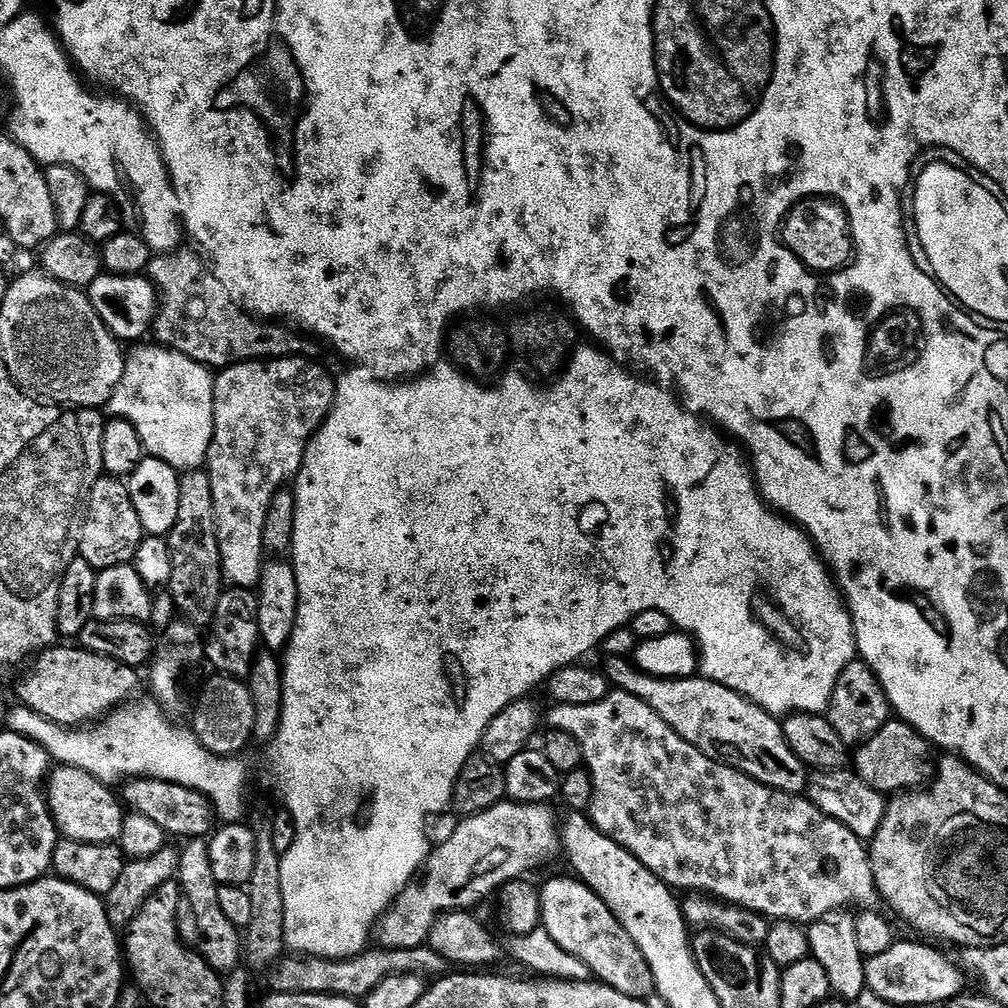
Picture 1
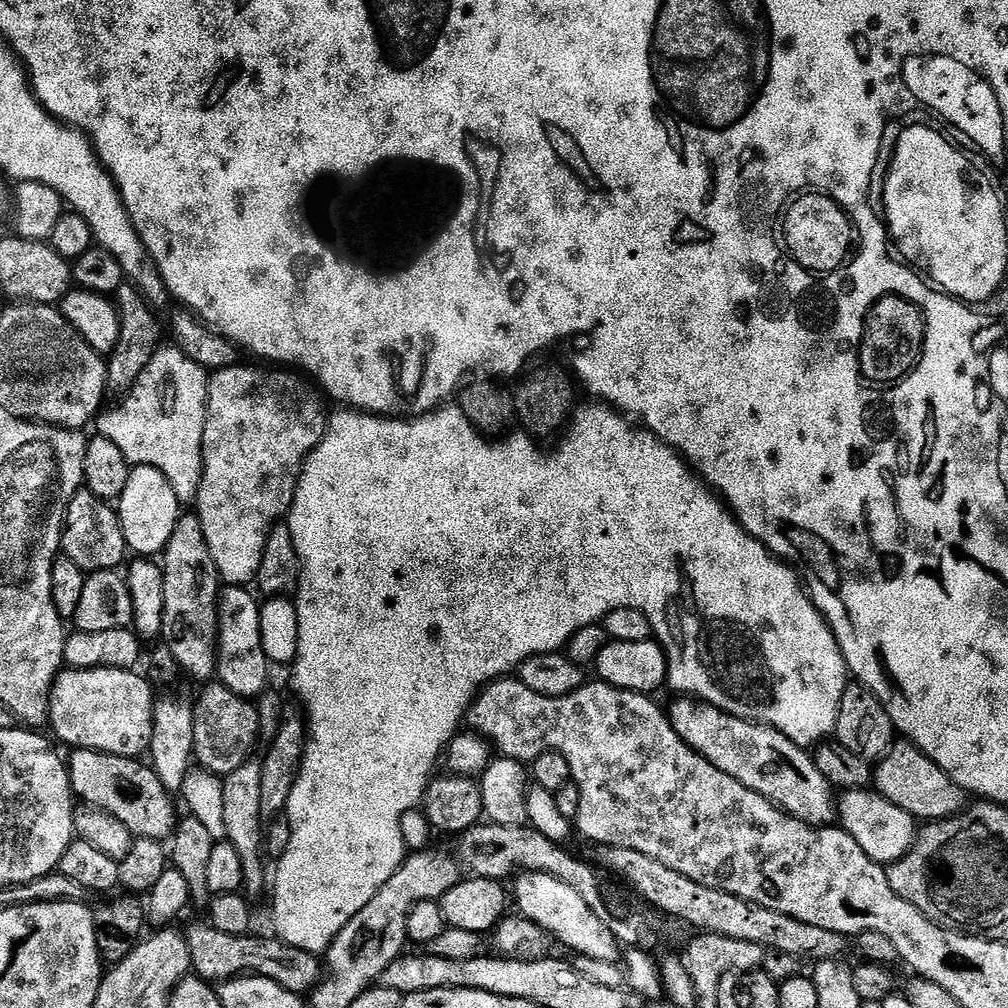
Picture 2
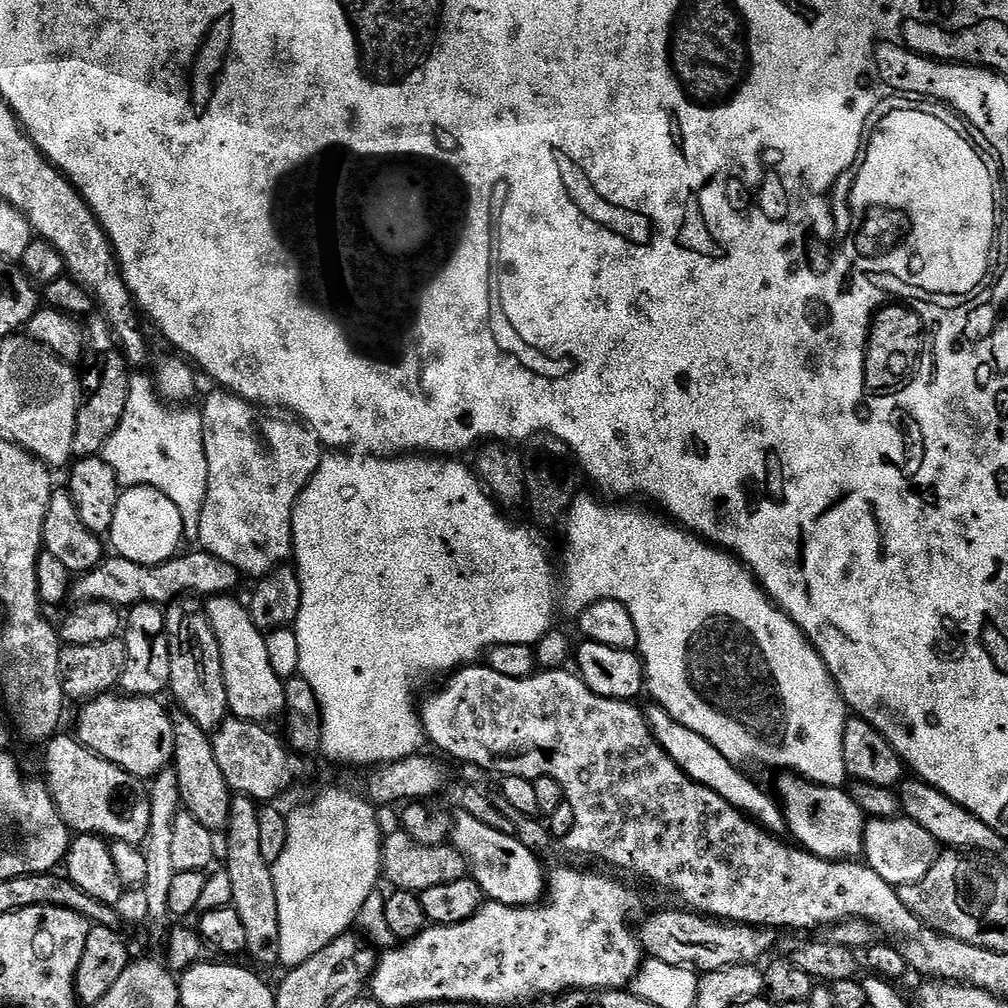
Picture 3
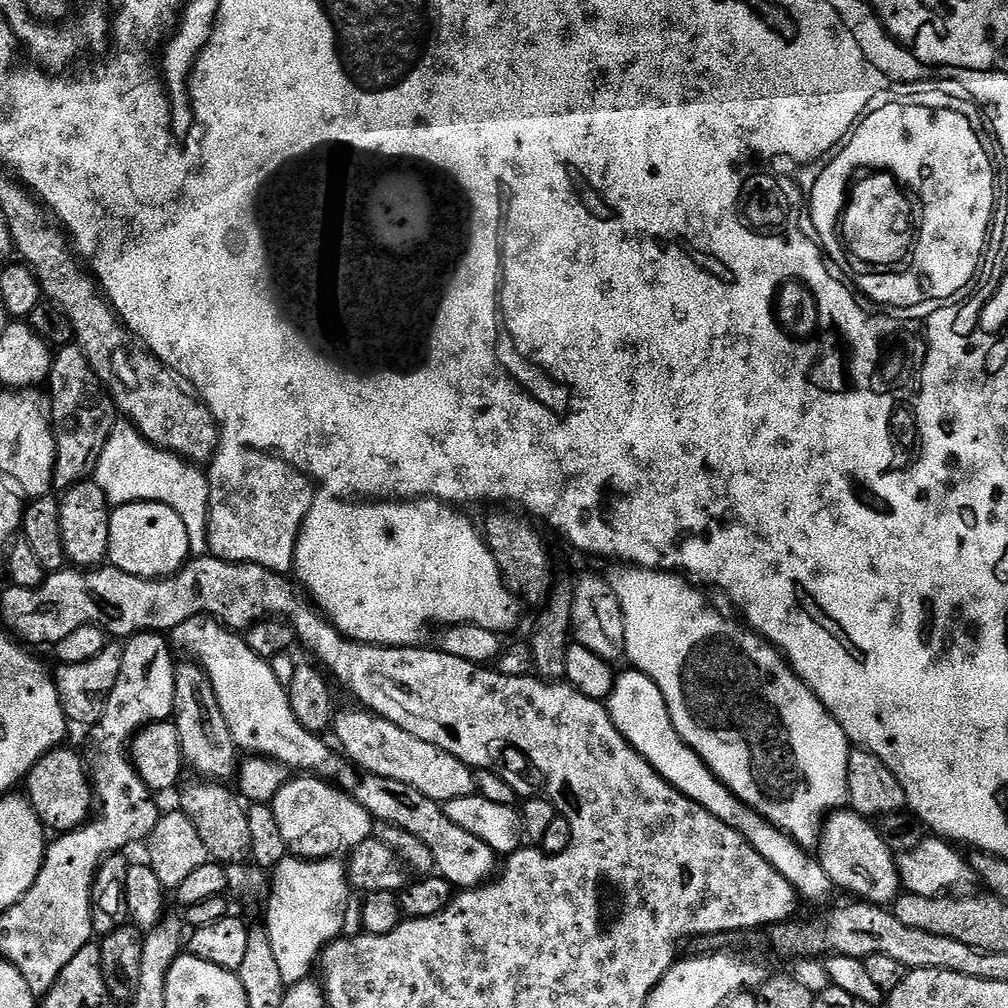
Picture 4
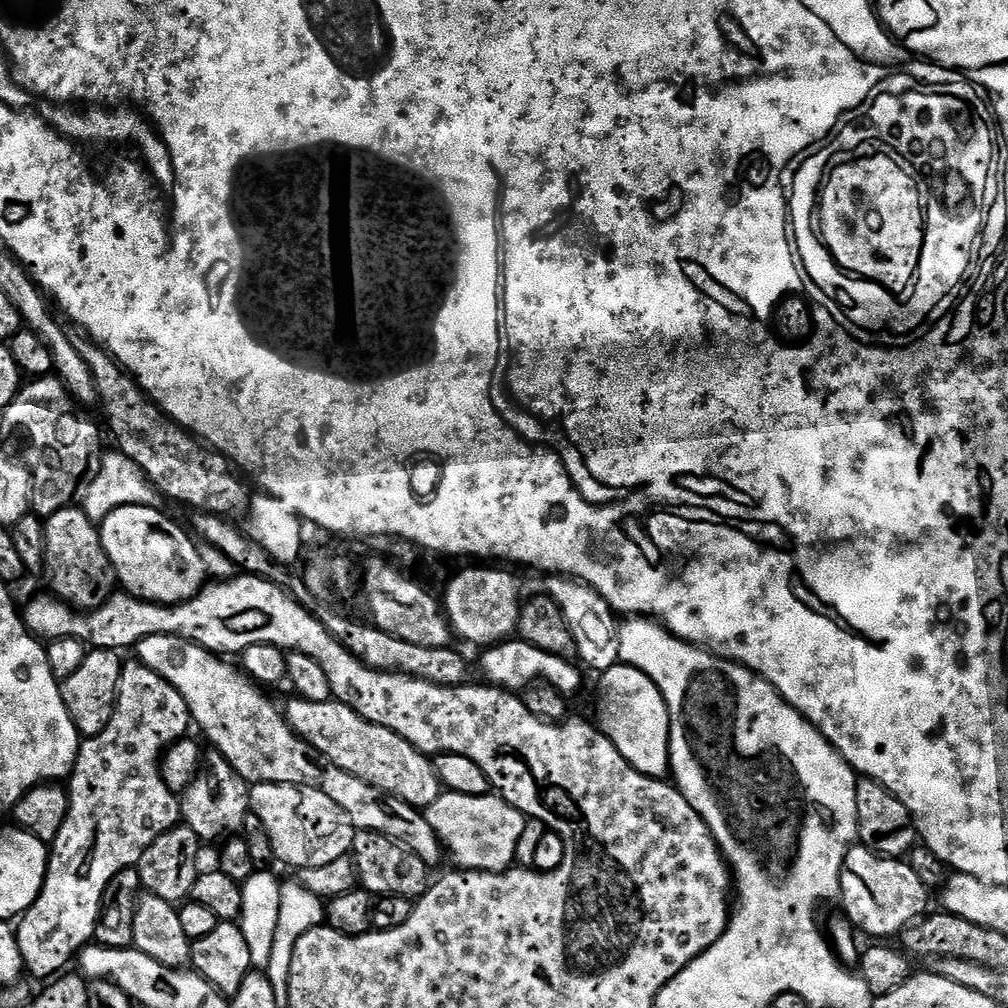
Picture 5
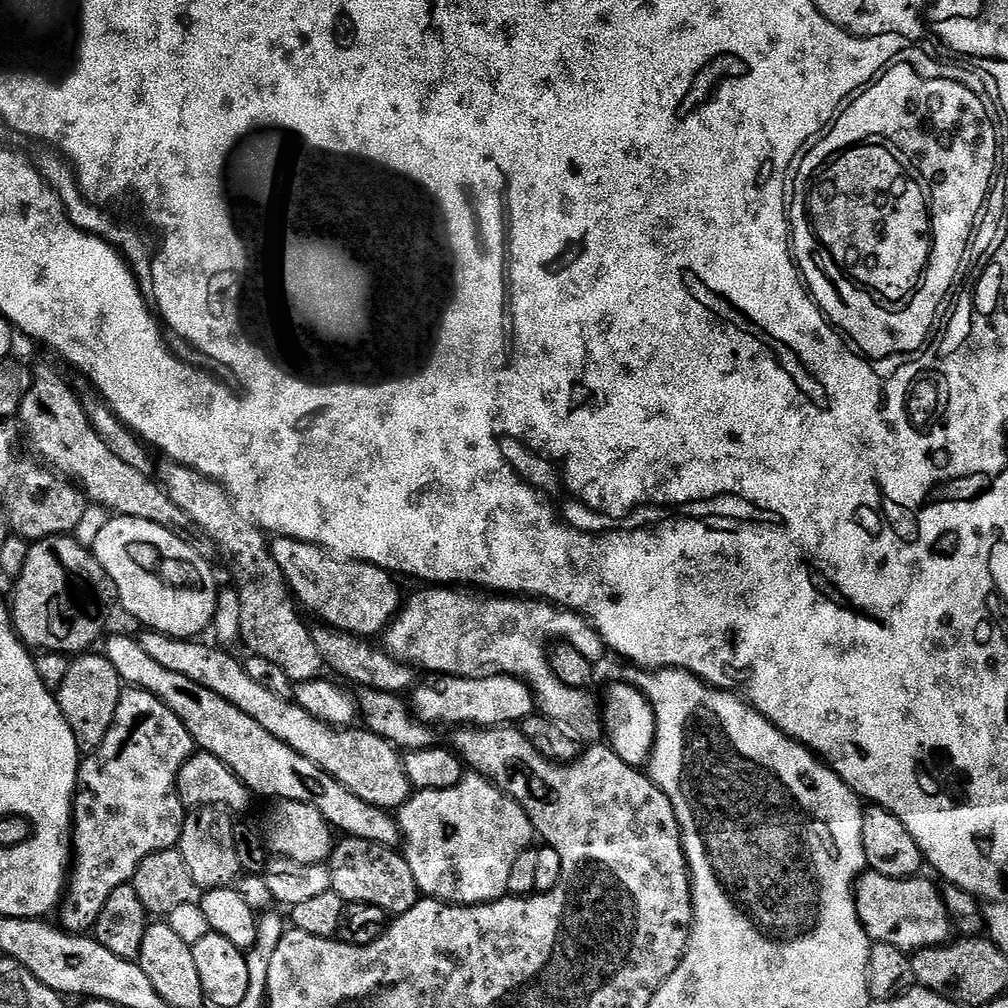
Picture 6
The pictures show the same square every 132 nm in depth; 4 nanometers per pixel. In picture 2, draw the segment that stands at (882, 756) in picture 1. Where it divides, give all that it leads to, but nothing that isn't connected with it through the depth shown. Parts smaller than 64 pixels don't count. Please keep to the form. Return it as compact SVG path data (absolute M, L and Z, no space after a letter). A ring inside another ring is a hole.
M898 740L893 743L888 755L877 761L872 784L879 795L922 822L947 820L959 815L966 806L963 789L941 767L926 758L911 741Z

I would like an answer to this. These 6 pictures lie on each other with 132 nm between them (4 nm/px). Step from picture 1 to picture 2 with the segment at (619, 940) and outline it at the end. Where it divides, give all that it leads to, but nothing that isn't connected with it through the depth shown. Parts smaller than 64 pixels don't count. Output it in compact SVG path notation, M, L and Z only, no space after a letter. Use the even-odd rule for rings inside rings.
M521 872L515 877L516 892L514 888L514 904L520 907L519 915L536 924L549 937L561 940L568 948L573 948L576 956L594 958L602 962L616 962L621 959L622 945L590 906L576 893L566 882L558 882L558 878L550 878L550 874L538 874L537 872Z

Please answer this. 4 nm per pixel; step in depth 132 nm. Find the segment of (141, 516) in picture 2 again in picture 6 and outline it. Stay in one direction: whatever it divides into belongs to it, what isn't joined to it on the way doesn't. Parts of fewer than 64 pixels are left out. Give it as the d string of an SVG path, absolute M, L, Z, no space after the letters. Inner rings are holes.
M129 516L109 519L94 545L95 558L107 574L109 585L114 592L116 588L121 606L140 626L189 641L211 629L218 591L211 566L196 551L170 530Z

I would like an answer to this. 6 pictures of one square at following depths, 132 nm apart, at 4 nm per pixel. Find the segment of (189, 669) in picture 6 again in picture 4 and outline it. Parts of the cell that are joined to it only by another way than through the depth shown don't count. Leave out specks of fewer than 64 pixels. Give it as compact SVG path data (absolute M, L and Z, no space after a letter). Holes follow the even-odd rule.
M353 709L339 711L333 717L332 734L335 734L343 755L355 767L369 775L392 778L396 782L410 785L424 797L439 804L477 793L475 771L468 764L414 737L414 734L407 733L389 720L366 710Z

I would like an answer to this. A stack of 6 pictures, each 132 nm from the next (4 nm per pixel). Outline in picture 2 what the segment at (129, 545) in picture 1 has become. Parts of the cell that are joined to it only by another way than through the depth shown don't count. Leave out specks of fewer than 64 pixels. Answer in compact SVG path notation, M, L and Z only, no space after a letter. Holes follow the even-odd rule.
M81 490L70 502L68 512L64 516L64 537L60 543L63 555L70 558L70 562L74 562L74 566L78 566L85 574L93 572L111 572L119 569L125 563L124 555L129 555L130 549L124 531L120 525L119 511L109 501L99 500L92 492Z

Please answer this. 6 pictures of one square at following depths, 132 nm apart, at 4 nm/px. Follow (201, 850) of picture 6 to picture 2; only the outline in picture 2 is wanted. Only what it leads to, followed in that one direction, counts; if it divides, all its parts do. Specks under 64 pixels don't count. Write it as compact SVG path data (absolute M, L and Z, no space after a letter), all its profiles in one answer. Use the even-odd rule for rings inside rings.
M195 514L181 515L180 521L174 526L174 534L170 534L170 542L166 542L162 553L162 567L166 590L166 610L162 614L163 643L168 644L170 652L177 660L177 666L185 677L193 676L194 679L200 680L199 682L211 681L218 672L218 601L222 581L214 566L209 533Z

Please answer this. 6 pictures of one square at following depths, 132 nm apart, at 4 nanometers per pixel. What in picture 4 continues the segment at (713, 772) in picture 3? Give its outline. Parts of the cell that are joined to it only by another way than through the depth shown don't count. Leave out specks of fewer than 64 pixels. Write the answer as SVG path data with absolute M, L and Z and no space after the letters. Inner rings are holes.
M633 668L626 670L617 675L615 686L607 698L606 707L611 720L628 744L634 746L668 784L743 834L750 842L750 846L754 846L754 850L762 854L762 858L766 858L766 862L770 862L774 870L782 873L786 882L790 882L790 886L796 888L797 897L801 901L824 900L834 892L832 880L826 874L826 870L822 870L819 859L811 851L801 848L792 837L778 830L764 816L741 802L717 779L702 762L702 758L699 758L690 746L686 746L684 740L674 730L669 708L657 684L644 672Z

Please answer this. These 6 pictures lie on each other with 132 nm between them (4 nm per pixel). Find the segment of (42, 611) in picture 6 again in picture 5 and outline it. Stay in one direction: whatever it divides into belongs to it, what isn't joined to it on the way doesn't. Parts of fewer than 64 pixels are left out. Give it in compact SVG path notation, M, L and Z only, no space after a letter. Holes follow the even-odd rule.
M69 506L44 520L44 572L51 595L77 610L102 606L113 595L118 584L116 574L102 546L97 521L91 520L83 507Z

